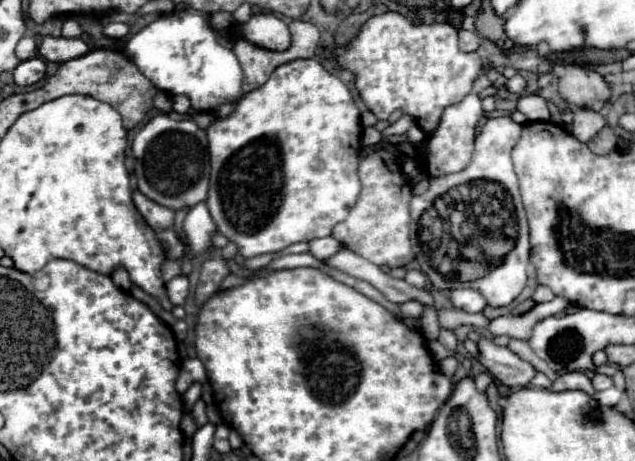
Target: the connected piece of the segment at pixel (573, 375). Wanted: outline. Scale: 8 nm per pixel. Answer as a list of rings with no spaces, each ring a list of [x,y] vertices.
[[[566,372],[566,374],[560,374],[554,380],[552,390],[582,390],[582,392],[586,392],[590,396],[596,394],[590,378],[584,372]]]

